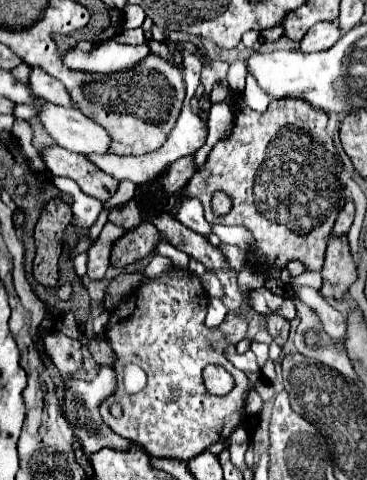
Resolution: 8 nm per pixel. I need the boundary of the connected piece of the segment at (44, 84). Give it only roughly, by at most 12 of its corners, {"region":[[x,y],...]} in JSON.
{"region":[[39,67],[29,87],[43,101],[71,105],[65,85]]}

